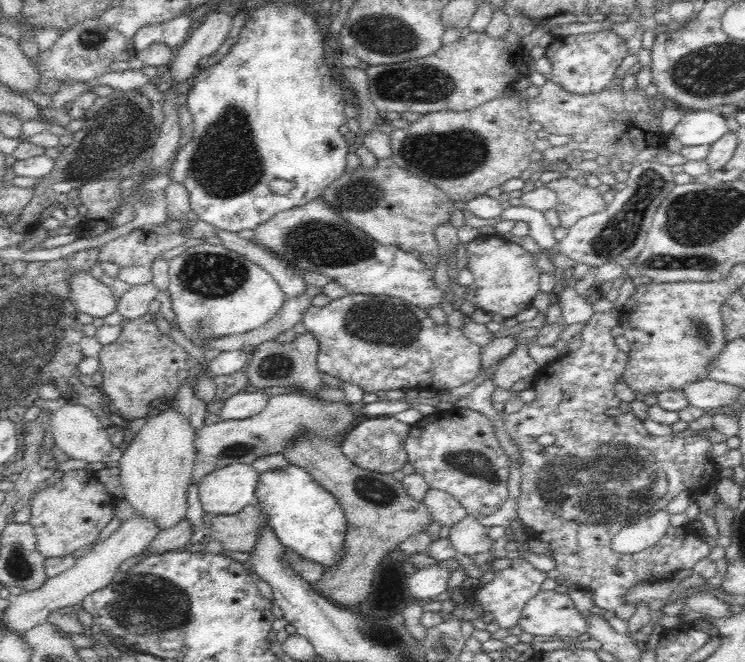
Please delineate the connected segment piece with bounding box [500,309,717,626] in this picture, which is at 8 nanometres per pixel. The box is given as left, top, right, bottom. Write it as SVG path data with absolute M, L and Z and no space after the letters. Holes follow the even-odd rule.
M610 309L606 312L594 311L590 320L584 325L579 334L582 339L581 348L577 351L570 351L568 354L563 355L561 359L558 359L545 368L540 369L534 376L536 399L530 403L524 403L524 406L520 410L517 410L516 413L500 413L500 419L502 419L502 423L504 423L506 435L508 435L510 441L514 444L514 447L519 453L522 485L520 499L518 499L518 519L522 519L524 523L532 528L534 533L536 532L536 534L539 534L542 542L545 541L549 544L549 548L552 549L553 552L553 558L556 560L557 569L560 571L562 578L566 579L565 585L568 588L573 586L583 589L586 592L590 592L590 594L592 594L592 599L594 600L595 610L610 610L610 612L615 612L616 623L623 626L633 615L636 608L625 604L624 594L626 594L628 590L631 590L634 586L641 583L652 584L662 582L662 580L669 580L678 575L677 569L679 568L684 569L686 573L691 572L695 564L698 564L698 562L704 560L704 558L710 556L712 547L708 545L704 539L699 539L699 536L696 536L696 531L692 528L687 530L682 529L681 531L671 528L670 535L669 537L665 537L663 545L648 547L636 554L622 554L614 552L611 547L611 542L614 539L614 536L616 536L618 532L621 532L625 528L626 524L631 525L632 523L642 522L642 520L654 516L656 512L667 509L671 500L676 499L683 491L690 492L692 495L696 496L697 491L704 492L711 488L716 483L715 476L717 468L715 463L711 460L713 444L703 435L708 430L716 431L715 429L703 428L700 430L699 434L694 434L686 438L674 438L672 435L666 435L664 437L652 436L646 431L646 429L644 429L644 425L642 425L643 420L638 419L636 415L631 414L631 408L628 403L622 402L618 397L616 397L614 386L616 386L617 382L622 380L629 361L629 355L618 350L618 347L614 343L614 339L610 335L610 330L618 324L620 324L620 314L616 309ZM610 408L615 408L618 410L619 414L615 417L611 417L606 413ZM542 434L552 434L552 436L556 438L556 443L551 446L541 446L541 444L538 443L538 438L540 438Z

